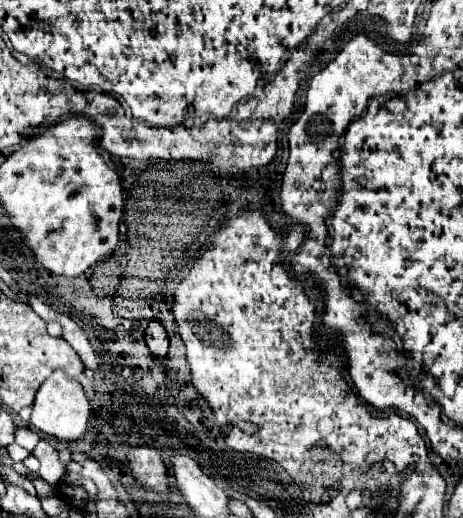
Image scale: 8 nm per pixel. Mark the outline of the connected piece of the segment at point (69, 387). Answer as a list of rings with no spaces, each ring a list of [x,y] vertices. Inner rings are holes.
[[[53,371],[53,375],[49,375],[33,401],[33,413],[31,413],[31,425],[47,435],[53,435],[55,439],[63,439],[63,441],[75,441],[79,439],[85,431],[87,431],[87,421],[89,421],[91,409],[89,409],[89,399],[83,393],[83,387],[69,379],[63,371]]]

